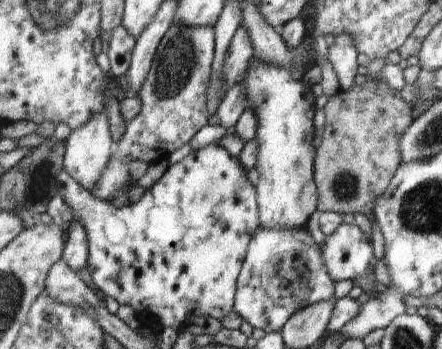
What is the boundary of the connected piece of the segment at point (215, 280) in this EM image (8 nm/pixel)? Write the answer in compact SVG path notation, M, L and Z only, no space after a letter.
M217 142L210 143L205 147L191 150L181 161L169 165L162 177L151 187L145 190L144 195L133 204L128 204L122 208L116 208L112 203L101 200L93 196L92 192L84 189L79 183L68 175L66 170L60 171L57 175L57 186L59 194L70 206L73 217L77 222L81 222L86 230L88 244L88 259L86 268L91 273L94 285L108 297L116 299L119 305L130 305L135 310L135 315L140 321L140 326L148 327L153 331L159 332L165 326L173 326L181 331L192 314L204 314L204 317L222 318L230 311L233 311L235 293L237 292L236 277L240 273L242 261L246 257L246 247L248 247L248 233L254 233L256 227L259 229L259 209L257 206L256 187L246 177L247 171L242 167L238 157L231 156L225 148L219 146Z

